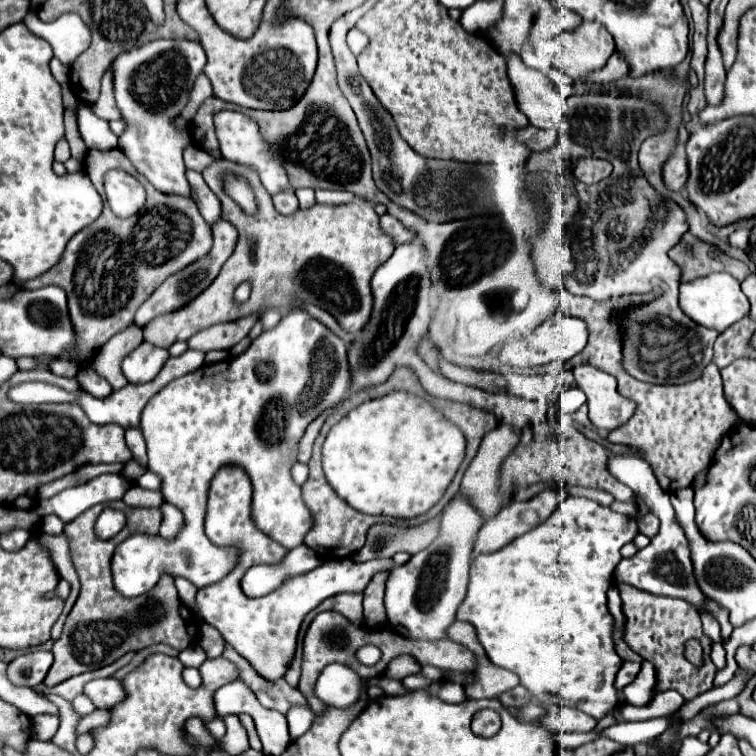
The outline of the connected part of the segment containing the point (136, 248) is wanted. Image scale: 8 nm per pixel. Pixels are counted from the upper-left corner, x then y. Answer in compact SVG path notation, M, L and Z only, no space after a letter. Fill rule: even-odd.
M141 176L141 182L147 190L147 204L137 214L117 218L111 208L105 206L91 226L69 240L57 266L23 286L33 290L53 284L67 292L69 314L79 338L75 356L63 358L77 362L79 369L87 367L87 362L111 336L133 324L139 304L143 304L167 276L199 260L203 248L209 248L213 242L211 226L199 216L193 198L167 196L155 190L145 176Z

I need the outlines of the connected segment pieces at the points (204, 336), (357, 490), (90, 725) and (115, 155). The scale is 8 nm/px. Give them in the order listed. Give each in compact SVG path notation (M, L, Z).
M247 316L243 320L233 320L227 324L215 324L190 338L187 341L188 347L201 352L231 350L237 342L241 342L249 334L255 322L257 322L257 316Z
M395 390L387 396L359 404L331 428L323 444L323 470L337 496L355 510L407 520L425 514L441 500L464 459L465 448L466 440L461 430L443 418L431 402L411 392Z
M95 709L91 714L84 716L77 725L77 734L83 734L94 728L105 726L110 721L110 711L105 709Z
M89 150L87 158L85 158L85 172L91 178L91 182L99 188L99 176L105 176L105 172L109 172L111 168L131 168L133 164L127 160L127 156L119 150Z

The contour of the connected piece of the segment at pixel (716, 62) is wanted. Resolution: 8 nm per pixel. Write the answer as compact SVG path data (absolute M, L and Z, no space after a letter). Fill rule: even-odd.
M709 16L709 56L705 63L704 92L708 104L718 105L723 102L723 80L727 76L723 66L723 54L719 50L719 30L723 26L721 16Z

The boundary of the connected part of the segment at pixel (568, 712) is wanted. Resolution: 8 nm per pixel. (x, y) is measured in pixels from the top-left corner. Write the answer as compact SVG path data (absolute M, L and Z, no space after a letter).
M547 706L541 724L551 732L591 732L597 726L597 720L575 708Z

